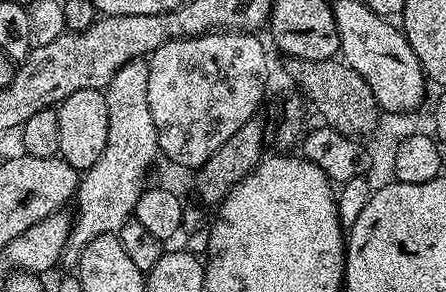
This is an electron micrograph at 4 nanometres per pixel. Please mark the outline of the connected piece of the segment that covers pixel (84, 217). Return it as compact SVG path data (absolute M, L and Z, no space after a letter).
M144 59L126 63L126 67L119 69L114 75L114 79L110 79L104 93L106 111L110 119L110 127L106 131L106 151L102 151L102 155L98 155L98 163L94 163L94 167L83 170L80 178L80 186L76 189L74 198L76 213L74 212L72 217L72 230L62 256L64 265L75 266L79 262L86 243L90 243L90 239L96 239L98 235L107 233L119 234L121 227L133 220L140 194L146 188L144 176L147 175L152 160L158 157L158 135L154 131L154 119L150 116L150 102L146 100L146 83L150 83L150 75L148 74L148 62Z

